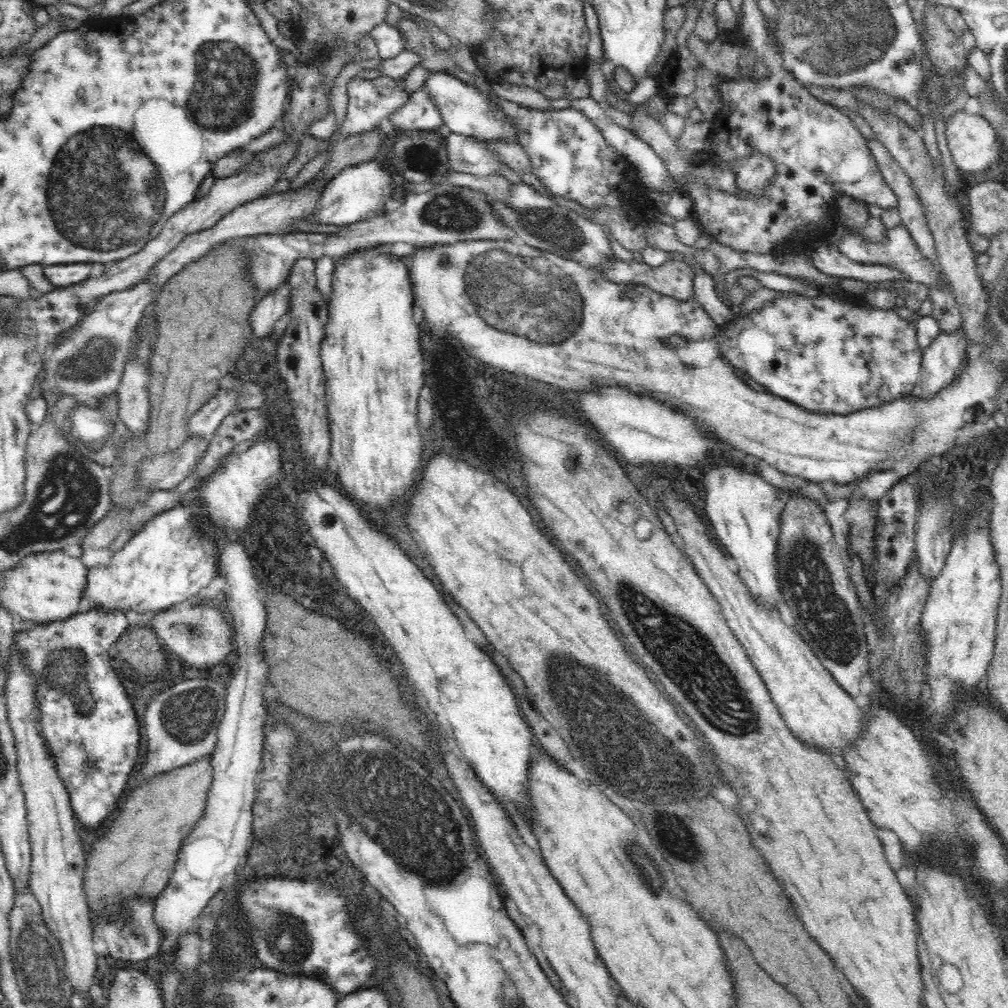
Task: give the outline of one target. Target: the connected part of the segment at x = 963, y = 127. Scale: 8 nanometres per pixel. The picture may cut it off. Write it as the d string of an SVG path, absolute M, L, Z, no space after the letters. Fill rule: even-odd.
M963 107L954 112L943 112L946 123L946 135L948 150L955 162L955 165L964 171L978 173L991 167L991 164L999 158L998 134L991 126L991 123L983 114L968 114Z

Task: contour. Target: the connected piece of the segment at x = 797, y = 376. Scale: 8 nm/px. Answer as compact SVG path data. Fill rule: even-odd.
M788 292L781 298L774 299L773 301L765 302L761 309L749 313L747 315L738 314L736 320L727 322L725 334L729 337L725 340L723 350L728 350L729 362L734 366L744 367L753 374L758 382L766 386L768 392L775 395L782 396L788 401L799 404L809 411L814 412L832 412L836 414L846 414L860 410L860 408L874 407L878 404L887 403L894 398L898 398L900 394L911 392L918 386L919 378L921 376L923 354L924 350L918 340L917 323L914 321L904 320L896 311L896 307L890 309L868 309L864 305L862 307L858 304L852 304L852 300L840 300L832 295L825 297L788 297ZM881 390L881 397L875 396L875 391Z

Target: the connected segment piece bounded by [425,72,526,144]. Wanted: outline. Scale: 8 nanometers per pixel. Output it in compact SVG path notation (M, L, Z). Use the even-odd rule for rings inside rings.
M429 72L425 87L434 97L437 106L440 107L445 125L452 133L474 136L493 143L502 140L502 142L521 144L524 141L522 138L526 134L526 128L522 127L522 123L518 123L518 119L514 119L514 114L509 114L509 111L505 110L500 99L494 99L494 97L492 99L492 97L482 94L476 84L468 85L451 74Z

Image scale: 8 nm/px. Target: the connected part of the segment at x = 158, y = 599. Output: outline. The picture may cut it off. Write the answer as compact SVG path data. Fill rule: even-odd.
M176 505L172 510L168 509L164 512L159 512L156 518L146 522L146 524L138 530L138 532L133 536L124 540L117 550L111 552L108 556L106 562L100 562L95 564L100 564L100 566L92 566L88 568L86 572L86 584L84 584L84 590L82 590L82 598L88 598L94 606L94 610L102 610L102 613L106 613L106 616L112 613L122 613L122 612L134 612L134 614L158 614L164 613L174 607L178 607L180 604L185 604L188 602L193 602L195 597L198 596L200 589L208 586L211 580L216 576L216 561L214 561L214 549L212 545L206 540L202 540L202 537L198 534L198 529L196 529L195 522L193 522L193 514Z

